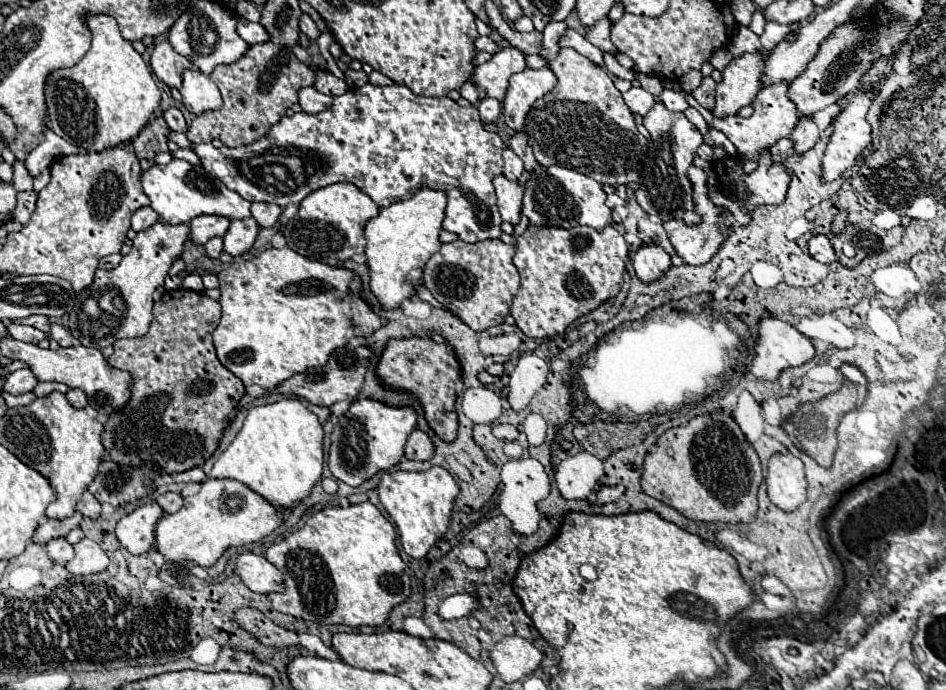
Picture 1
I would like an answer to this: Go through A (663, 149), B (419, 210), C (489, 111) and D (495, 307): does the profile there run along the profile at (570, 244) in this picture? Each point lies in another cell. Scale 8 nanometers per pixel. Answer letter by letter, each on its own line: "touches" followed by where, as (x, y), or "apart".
A: apart
B: apart
C: apart
D: touches (515, 267)

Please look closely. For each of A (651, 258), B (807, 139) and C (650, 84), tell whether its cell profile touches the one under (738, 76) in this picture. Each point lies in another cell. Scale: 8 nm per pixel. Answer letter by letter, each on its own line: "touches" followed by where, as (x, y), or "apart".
A: apart
B: apart
C: apart

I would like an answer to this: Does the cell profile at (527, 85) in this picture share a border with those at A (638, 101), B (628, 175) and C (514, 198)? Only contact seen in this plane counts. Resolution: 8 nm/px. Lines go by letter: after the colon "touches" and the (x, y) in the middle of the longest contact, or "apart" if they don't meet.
A: apart
B: touches (541, 97)
C: apart

